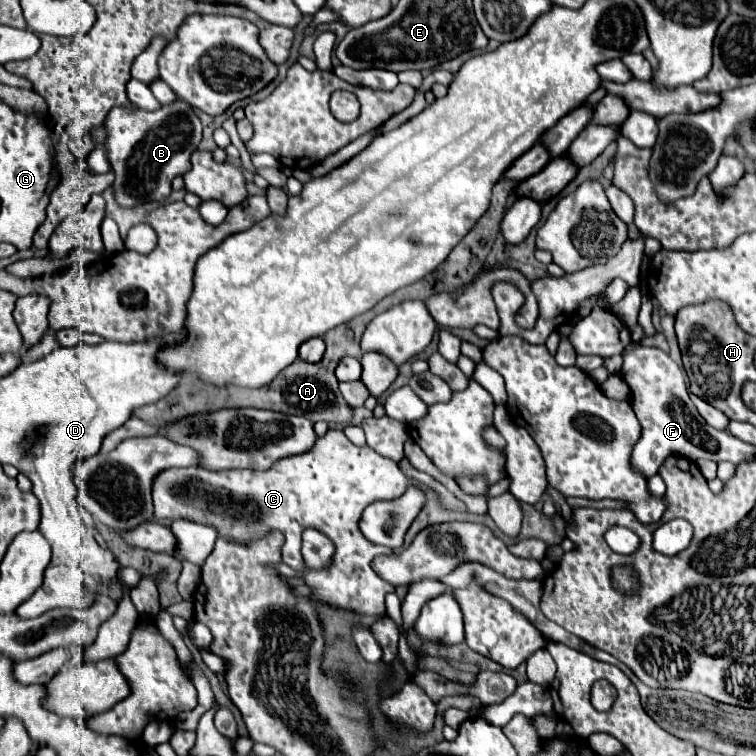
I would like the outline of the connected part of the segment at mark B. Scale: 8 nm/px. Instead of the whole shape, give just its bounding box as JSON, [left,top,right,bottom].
[103,101,201,207]

